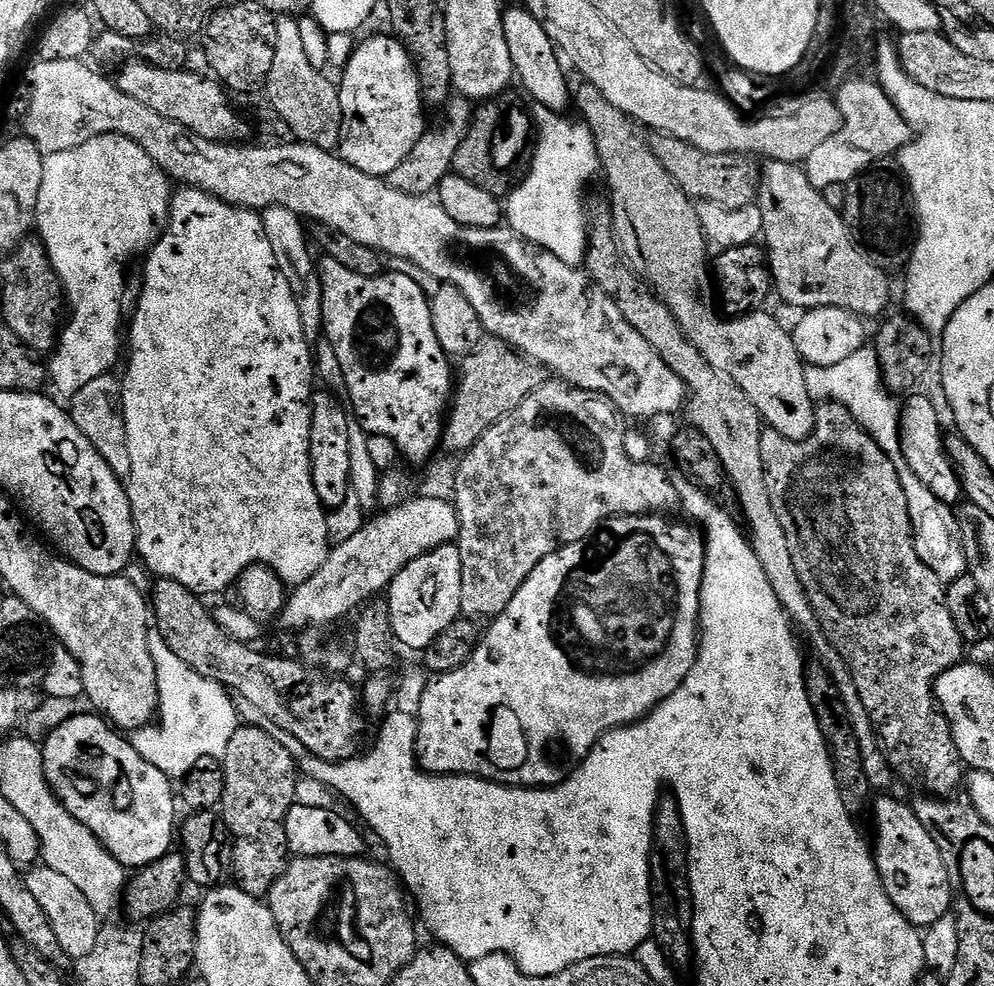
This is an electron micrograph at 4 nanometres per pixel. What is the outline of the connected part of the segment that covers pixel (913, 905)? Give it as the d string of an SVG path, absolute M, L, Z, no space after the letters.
M892 794L877 795L871 809L872 820L876 823L874 857L878 882L886 890L892 907L898 909L916 929L925 930L954 908L946 862L942 862L942 854L938 846L934 846L934 838L926 834L926 826L918 822L911 803L903 804L888 795Z

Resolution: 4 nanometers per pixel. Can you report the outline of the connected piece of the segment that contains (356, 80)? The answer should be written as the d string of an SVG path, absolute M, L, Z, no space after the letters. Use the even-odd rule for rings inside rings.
M395 35L372 36L364 40L352 52L348 65L344 68L344 77L338 80L340 93L340 109L344 119L344 139L340 141L338 154L350 166L362 170L362 174L387 178L402 162L406 162L406 154L418 146L424 137L424 95L420 92L420 79L416 73L416 63L412 54L400 43Z

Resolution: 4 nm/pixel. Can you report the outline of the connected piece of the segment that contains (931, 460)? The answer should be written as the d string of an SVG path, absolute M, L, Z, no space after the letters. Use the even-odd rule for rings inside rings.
M909 395L900 409L899 455L904 455L903 463L925 484L926 490L932 491L934 498L953 506L959 505L962 500L960 479L944 449L945 429L940 428L940 412L930 397L916 395Z

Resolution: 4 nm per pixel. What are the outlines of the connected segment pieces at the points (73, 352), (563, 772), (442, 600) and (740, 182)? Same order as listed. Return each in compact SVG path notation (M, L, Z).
M102 134L74 150L45 155L34 228L37 233L40 231L38 239L48 251L70 309L51 357L52 364L50 360L50 384L64 398L78 394L78 390L94 382L94 378L109 375L120 352L122 356L120 315L124 312L124 267L139 252L147 253L160 241L170 219L173 195L174 184L170 177L156 165L150 154L146 154L146 150L142 150L142 146L138 146L138 142L125 136Z
M660 514L618 516L615 520L609 520L607 524L601 524L586 540L579 540L573 544L561 544L558 551L546 558L542 558L542 562L538 562L538 566L534 566L530 578L526 578L526 582L522 582L522 586L514 594L514 598L510 598L506 610L502 610L502 614L495 617L489 623L492 625L486 628L486 631L481 635L480 642L476 645L475 650L472 651L470 659L458 670L442 672L435 678L429 679L428 688L422 696L421 710L418 719L415 721L417 724L414 725L416 734L416 763L423 771L430 772L433 776L478 776L481 780L490 780L494 784L506 784L521 788L551 788L568 779L580 767L580 763L588 757L592 747L604 737L606 732L611 732L613 728L625 728L628 724L634 724L636 721L644 719L657 704L661 704L663 700L670 698L670 694L674 694L674 690L678 690L678 686L682 686L686 674L690 674L690 670L696 661L698 629L700 627L700 591L702 590L702 578L704 577L705 546L699 527L693 526L691 528L688 524L675 524L674 521L668 519L672 518L665 518Z
M455 543L443 544L433 552L422 554L422 558L414 558L414 562L406 565L388 585L386 603L397 645L404 647L405 644L416 654L423 653L446 626L461 619L462 558L459 547Z
M659 134L653 135L650 143L652 153L658 162L662 162L666 174L670 174L670 178L674 178L676 185L693 201L714 202L726 210L738 210L757 203L761 169L753 157L706 154L706 150L698 150L678 138Z

